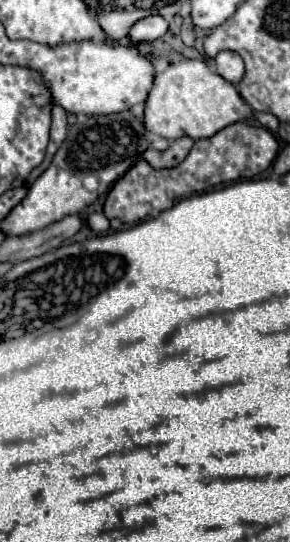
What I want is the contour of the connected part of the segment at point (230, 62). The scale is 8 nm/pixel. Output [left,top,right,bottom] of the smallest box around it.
[215,51,245,85]

